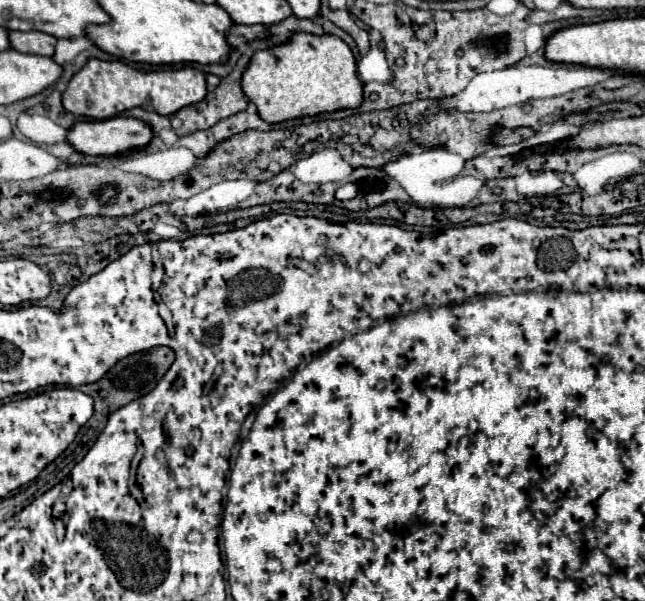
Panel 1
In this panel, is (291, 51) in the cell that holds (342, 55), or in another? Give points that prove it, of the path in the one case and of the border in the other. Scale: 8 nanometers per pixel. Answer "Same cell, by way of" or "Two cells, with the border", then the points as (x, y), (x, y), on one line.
Same cell, by way of (299, 65)

